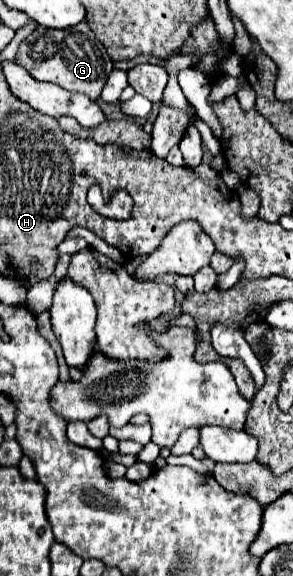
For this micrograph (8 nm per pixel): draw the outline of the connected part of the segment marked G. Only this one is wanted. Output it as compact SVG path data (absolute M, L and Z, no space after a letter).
M86 21L68 29L36 27L36 33L32 33L28 41L20 43L16 63L24 65L24 69L28 69L34 79L56 83L68 91L80 91L90 99L100 97L106 77L114 69L114 63L108 57L104 45L100 45Z

